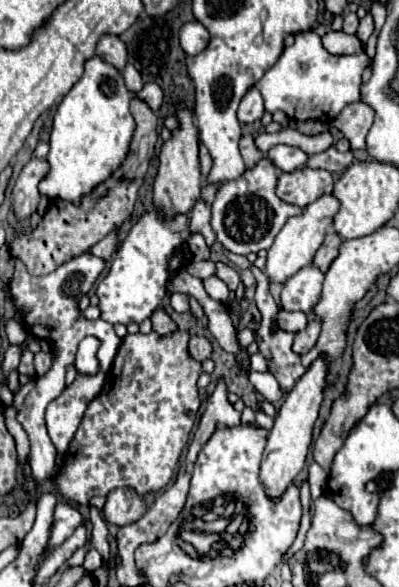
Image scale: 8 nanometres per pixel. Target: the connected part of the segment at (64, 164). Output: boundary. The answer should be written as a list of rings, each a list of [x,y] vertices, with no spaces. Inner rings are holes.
[[[98,56],[84,64],[84,76],[64,96],[54,114],[48,152],[50,174],[40,182],[40,192],[44,196],[80,204],[80,196],[84,196],[84,192],[92,192],[100,180],[106,180],[116,172],[116,168],[120,168],[124,156],[128,156],[134,132],[130,98],[132,94],[114,66],[106,64]]]

